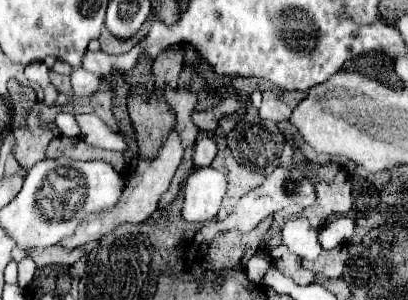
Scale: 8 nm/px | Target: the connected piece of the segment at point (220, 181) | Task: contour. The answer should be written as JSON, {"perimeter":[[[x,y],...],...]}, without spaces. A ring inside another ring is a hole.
{"perimeter":[[[207,166],[195,170],[183,190],[183,218],[187,222],[207,222],[219,212],[221,198],[227,190],[225,174]]]}

